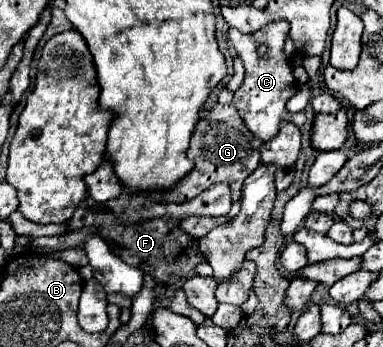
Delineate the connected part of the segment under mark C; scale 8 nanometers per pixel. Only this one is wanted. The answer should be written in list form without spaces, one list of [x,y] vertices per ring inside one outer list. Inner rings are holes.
[[[285,20],[271,22],[271,24],[263,26],[261,30],[253,32],[253,34],[243,34],[243,32],[233,30],[233,28],[229,30],[229,40],[235,46],[237,56],[243,60],[243,66],[245,66],[245,80],[239,86],[239,90],[235,92],[233,106],[237,108],[239,116],[245,122],[245,126],[263,142],[277,136],[279,124],[283,120],[293,122],[297,128],[301,128],[307,120],[305,112],[289,114],[287,108],[285,108],[287,100],[291,96],[295,96],[297,90],[299,90],[299,84],[295,82],[295,78],[291,74],[293,68],[291,68],[289,60],[283,56],[283,42],[285,42],[287,34],[289,34],[289,24],[285,24]],[[259,44],[267,44],[267,48],[269,48],[269,54],[265,58],[257,58],[257,54],[255,54],[255,48]]]

